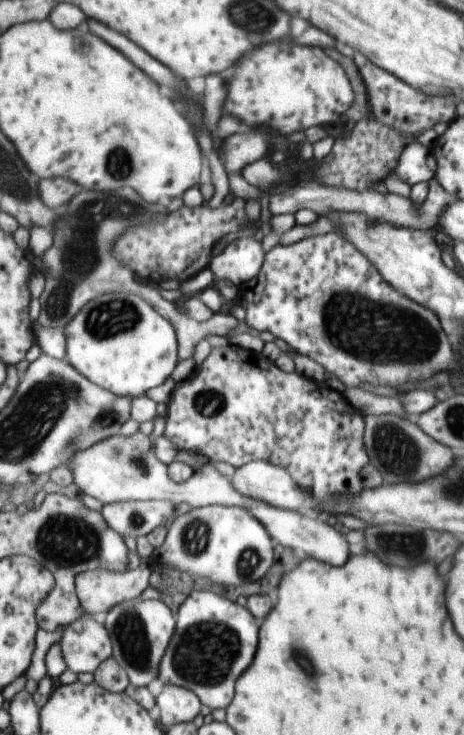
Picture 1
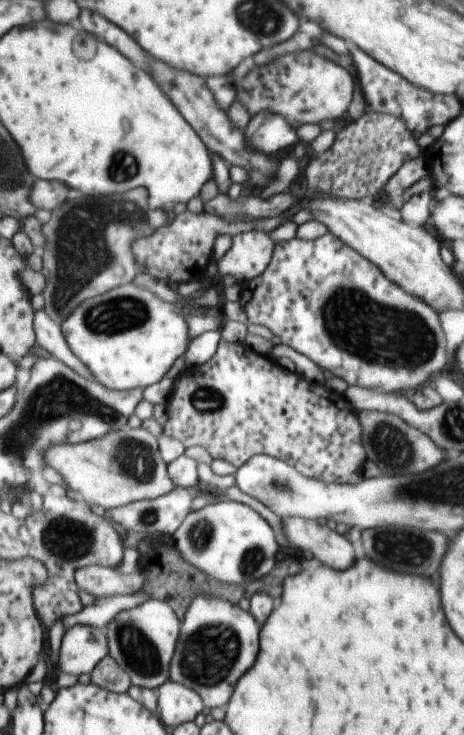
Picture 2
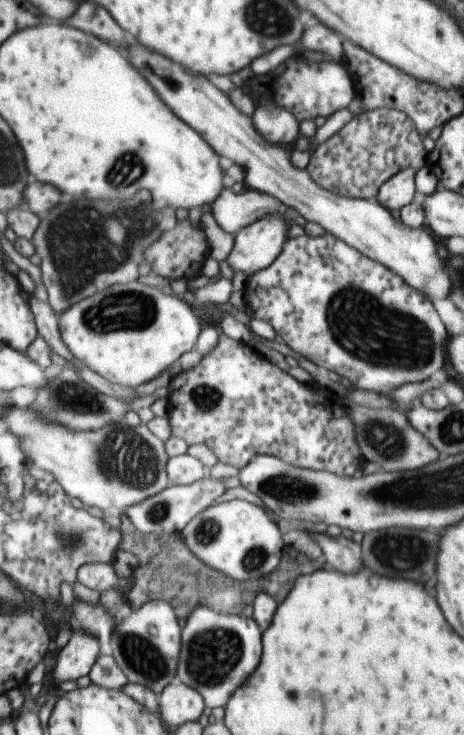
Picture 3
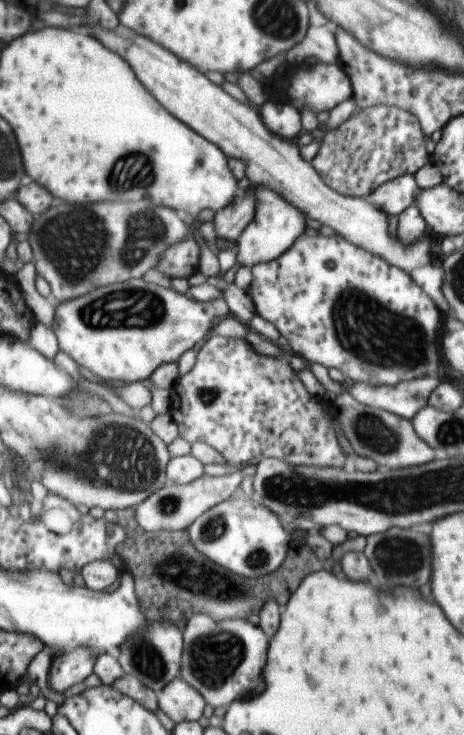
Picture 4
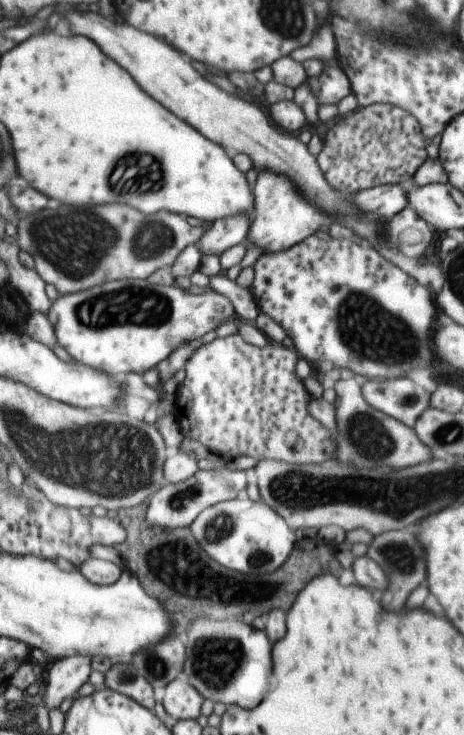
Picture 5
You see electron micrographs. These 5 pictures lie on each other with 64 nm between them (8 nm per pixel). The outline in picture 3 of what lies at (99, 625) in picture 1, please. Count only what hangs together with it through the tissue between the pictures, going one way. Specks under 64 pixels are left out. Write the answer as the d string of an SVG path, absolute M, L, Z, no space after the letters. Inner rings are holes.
M75 630L67 646L60 650L53 670L54 682L58 686L63 682L77 681L88 676L101 657L100 640Z

